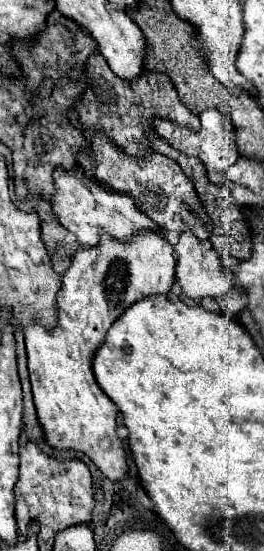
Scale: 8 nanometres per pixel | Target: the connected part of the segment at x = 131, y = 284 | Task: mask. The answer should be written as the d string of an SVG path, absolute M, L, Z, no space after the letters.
M141 230L131 240L117 240L109 234L101 234L97 246L83 246L73 254L69 268L61 274L61 288L57 292L57 324L53 328L43 328L39 322L31 322L25 334L27 358L29 358L29 378L33 388L33 400L37 406L39 422L45 430L47 442L57 450L77 450L87 454L95 466L109 478L121 480L127 474L125 450L115 434L117 428L117 406L99 388L91 370L91 358L97 346L103 342L109 326L121 316L121 312L133 302L151 296L167 294L175 280L175 250L163 232Z

